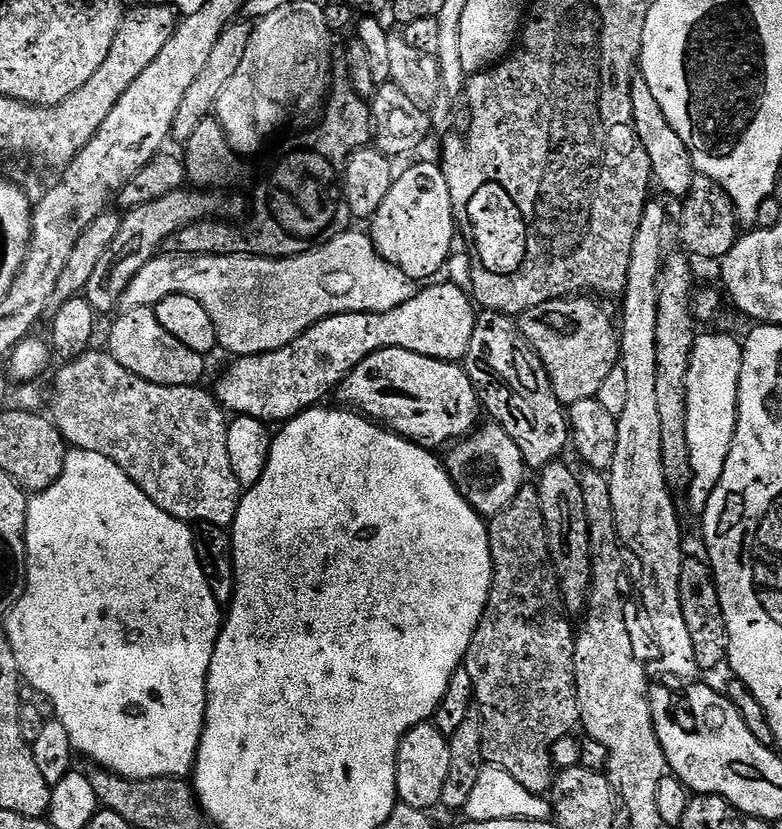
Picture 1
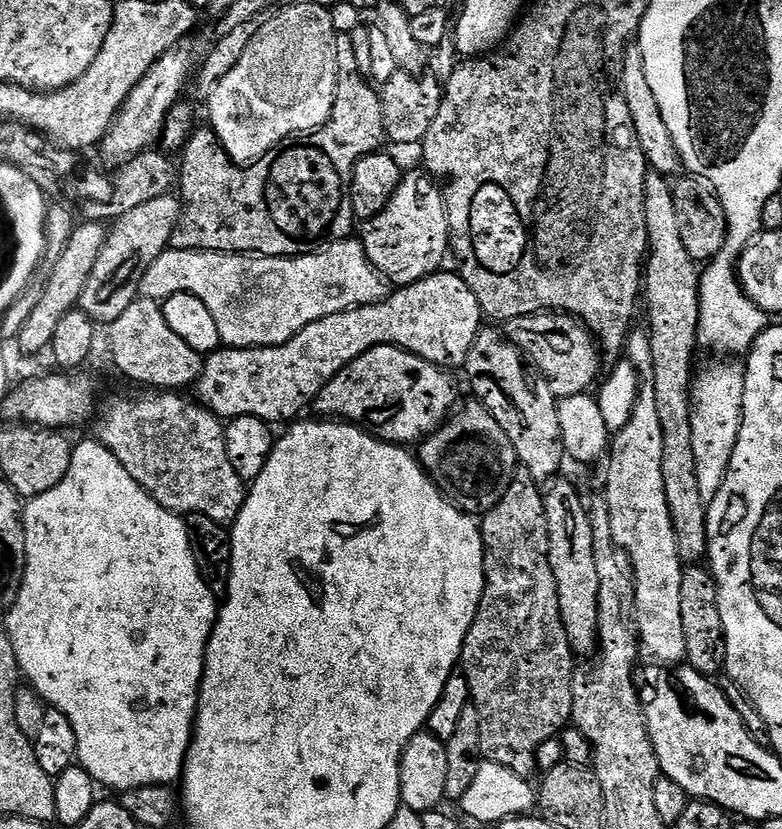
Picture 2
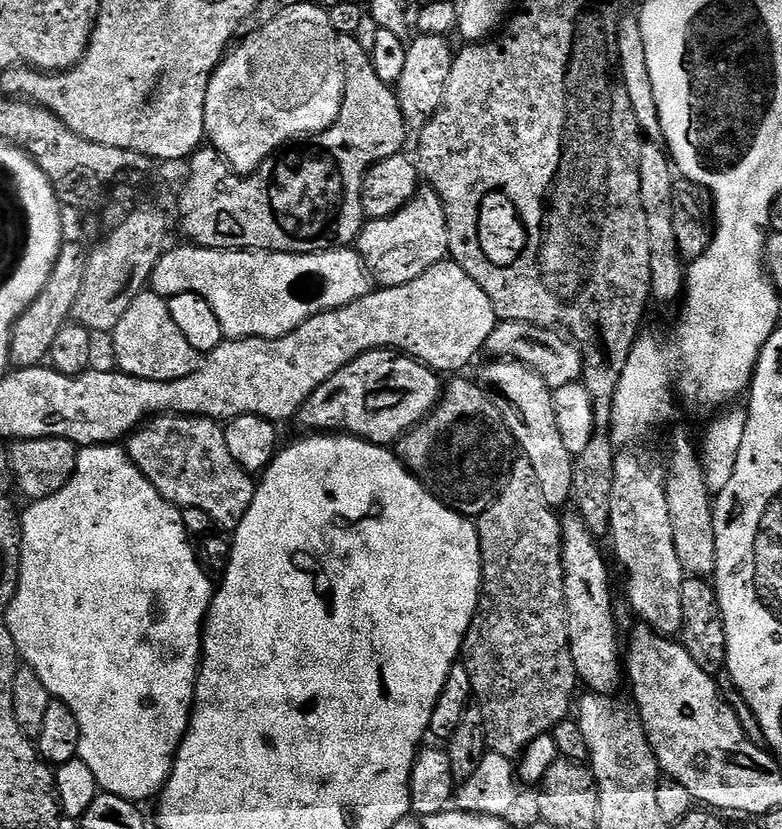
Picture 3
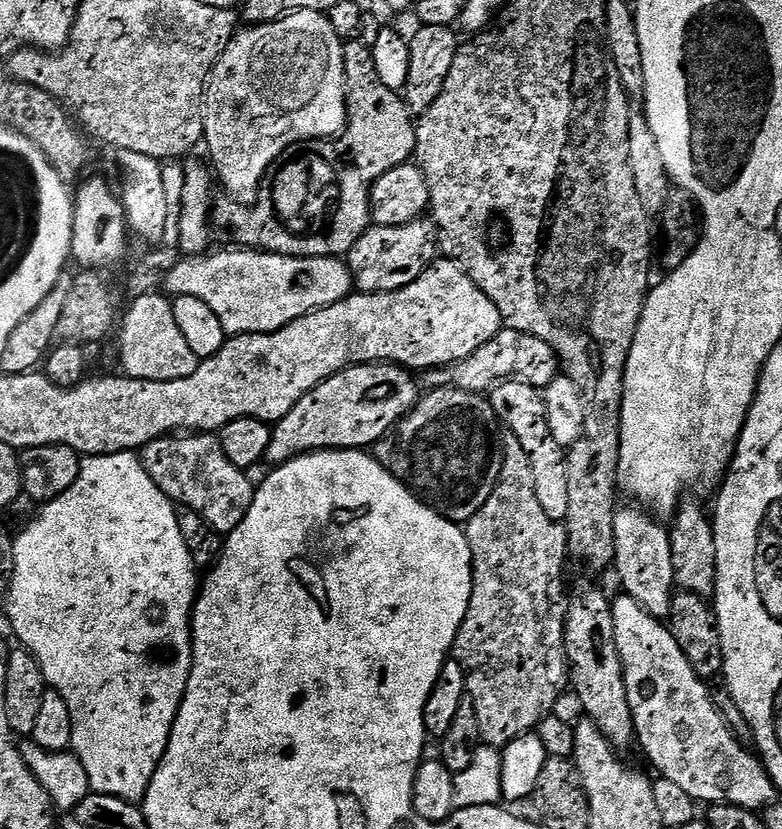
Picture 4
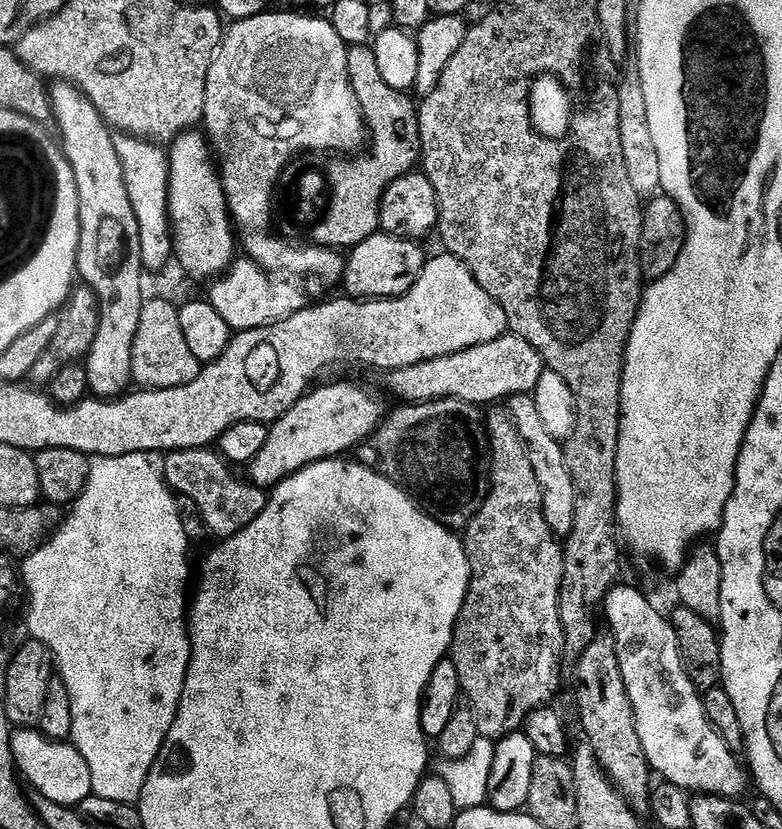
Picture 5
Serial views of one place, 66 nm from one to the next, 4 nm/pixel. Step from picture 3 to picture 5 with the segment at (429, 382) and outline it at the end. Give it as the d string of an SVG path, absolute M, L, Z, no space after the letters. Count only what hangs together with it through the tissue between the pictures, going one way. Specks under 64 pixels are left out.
M340 380L337 384L313 387L293 408L286 410L282 418L273 420L266 438L266 446L258 458L246 466L246 476L251 483L265 490L271 490L286 478L298 474L311 464L323 460L335 460L371 440L386 415L386 408L376 401L368 388L352 380Z

